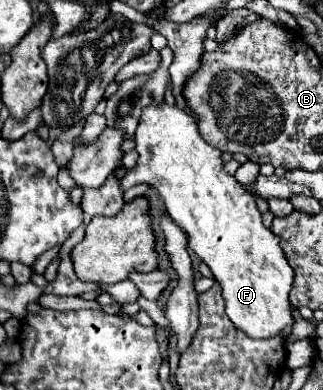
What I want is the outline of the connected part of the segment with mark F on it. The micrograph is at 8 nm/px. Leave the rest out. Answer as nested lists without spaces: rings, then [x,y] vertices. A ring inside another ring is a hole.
[[[151,101],[151,105],[143,107],[141,111],[139,127],[135,133],[135,151],[139,153],[137,165],[125,173],[121,189],[127,191],[133,185],[147,183],[161,193],[171,219],[175,219],[175,223],[187,233],[191,251],[209,265],[217,283],[221,285],[225,311],[237,329],[245,331],[253,339],[265,339],[273,335],[289,339],[293,327],[289,291],[295,271],[287,263],[283,249],[279,247],[279,237],[271,229],[263,227],[255,199],[241,187],[241,183],[233,175],[223,171],[225,163],[221,159],[221,151],[211,147],[201,137],[197,129],[197,119],[187,111],[181,111],[181,107],[177,105]]]

